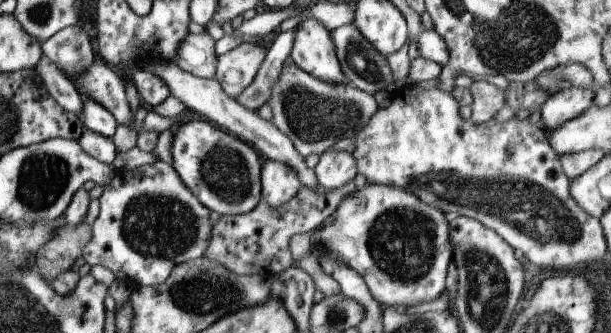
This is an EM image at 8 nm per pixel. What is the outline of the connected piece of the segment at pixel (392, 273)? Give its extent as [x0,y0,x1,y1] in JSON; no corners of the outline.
[309,182,452,308]

